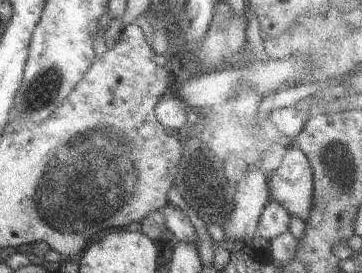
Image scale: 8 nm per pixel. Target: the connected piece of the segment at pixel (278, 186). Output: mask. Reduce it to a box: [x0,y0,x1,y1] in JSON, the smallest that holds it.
[269,147,313,222]

